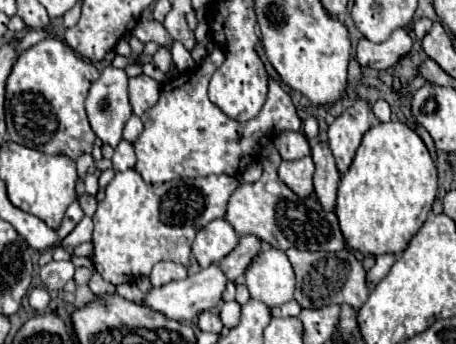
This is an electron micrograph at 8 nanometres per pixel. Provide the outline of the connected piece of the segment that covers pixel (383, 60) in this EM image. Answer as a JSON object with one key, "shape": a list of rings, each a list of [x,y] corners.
{"shape":[[[400,28],[386,42],[380,44],[362,38],[358,42],[356,54],[360,66],[374,68],[374,70],[388,70],[396,66],[410,52],[410,48],[412,48],[412,38],[404,28]]]}

